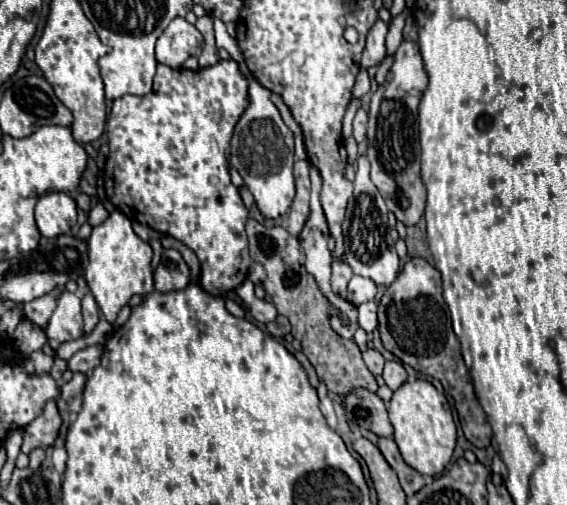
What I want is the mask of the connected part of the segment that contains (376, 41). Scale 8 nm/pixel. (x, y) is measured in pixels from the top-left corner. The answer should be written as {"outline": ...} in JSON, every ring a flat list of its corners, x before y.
{"outline":[[376,20,372,30,368,32,366,48,364,48,360,66,370,68,370,66,378,66,384,60,384,56,386,56,386,46,384,46,386,32,388,32,388,24,384,24,382,20]]}

